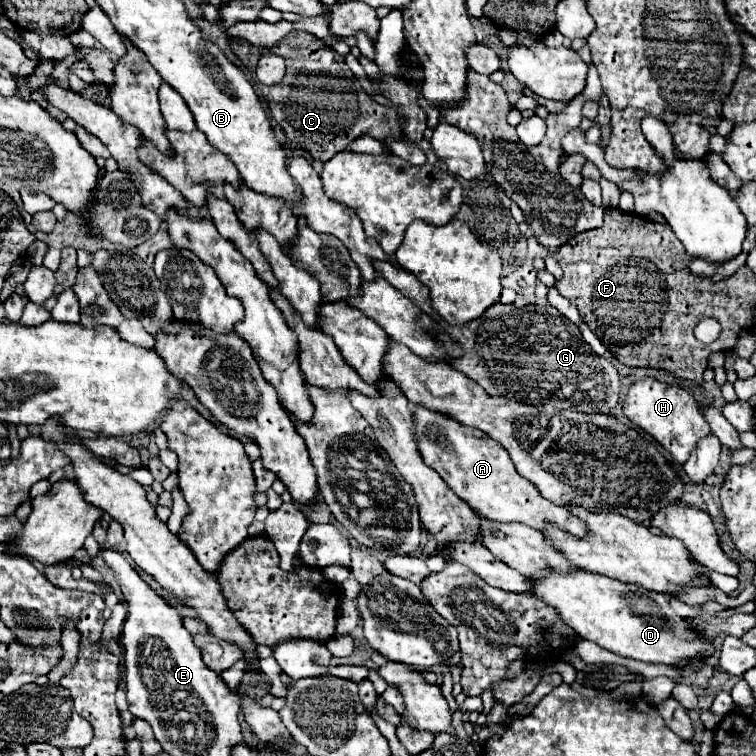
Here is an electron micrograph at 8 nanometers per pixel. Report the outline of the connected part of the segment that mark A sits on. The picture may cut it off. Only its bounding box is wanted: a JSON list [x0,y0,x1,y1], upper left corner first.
[413,406,585,538]

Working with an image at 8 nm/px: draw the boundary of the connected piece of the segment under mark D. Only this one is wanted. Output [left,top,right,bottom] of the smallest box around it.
[531,568,713,666]

